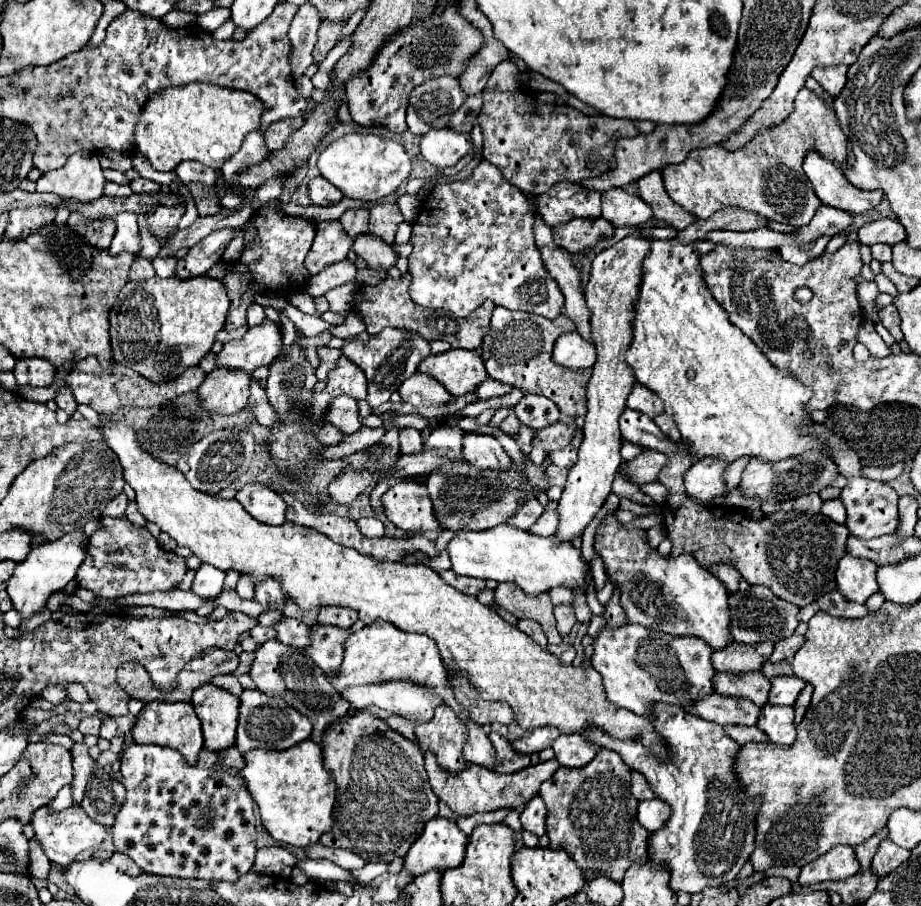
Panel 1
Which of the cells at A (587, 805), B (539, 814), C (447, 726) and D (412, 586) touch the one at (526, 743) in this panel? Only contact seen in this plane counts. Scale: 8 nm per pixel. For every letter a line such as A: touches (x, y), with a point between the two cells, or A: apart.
A: apart
B: apart
C: apart
D: touches (544, 726)

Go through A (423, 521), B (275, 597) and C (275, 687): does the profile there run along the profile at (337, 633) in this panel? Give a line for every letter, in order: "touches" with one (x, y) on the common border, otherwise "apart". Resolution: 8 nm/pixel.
A: apart
B: apart
C: touches (316, 665)

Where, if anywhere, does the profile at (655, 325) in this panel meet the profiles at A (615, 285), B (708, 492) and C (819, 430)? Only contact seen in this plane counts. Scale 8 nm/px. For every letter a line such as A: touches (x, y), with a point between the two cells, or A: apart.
A: touches (634, 315)
B: touches (715, 458)
C: touches (813, 436)

